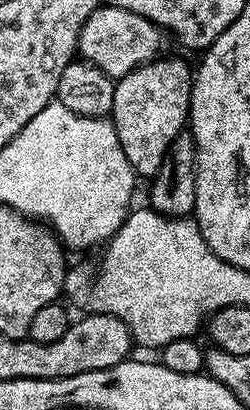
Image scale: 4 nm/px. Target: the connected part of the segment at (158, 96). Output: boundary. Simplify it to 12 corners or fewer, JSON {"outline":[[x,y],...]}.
{"outline":[[160,55],[115,81],[125,159],[157,175],[191,112],[192,66]]}

